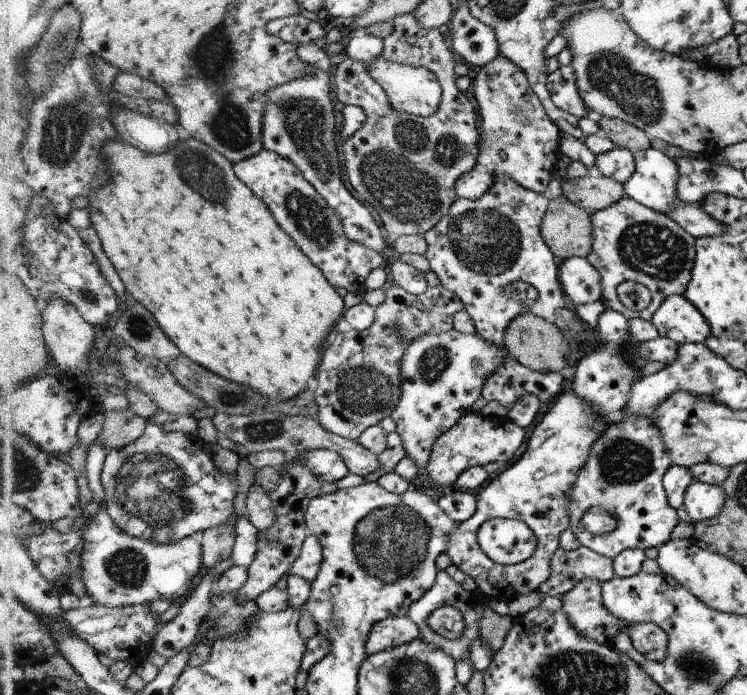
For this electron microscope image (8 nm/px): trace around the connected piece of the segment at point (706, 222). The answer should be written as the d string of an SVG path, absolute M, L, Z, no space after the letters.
M679 203L670 210L666 216L676 221L696 239L704 236L722 235L726 231L724 224L712 218L706 211L697 204Z

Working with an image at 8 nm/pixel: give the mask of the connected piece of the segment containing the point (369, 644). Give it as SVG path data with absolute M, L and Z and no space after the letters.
M395 616L377 622L366 638L366 654L390 650L394 646L408 644L420 637L418 626L408 616Z

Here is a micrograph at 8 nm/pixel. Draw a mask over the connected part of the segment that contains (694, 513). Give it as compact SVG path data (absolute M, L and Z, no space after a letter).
M693 480L684 494L683 507L694 524L718 516L726 502L727 493L722 487Z

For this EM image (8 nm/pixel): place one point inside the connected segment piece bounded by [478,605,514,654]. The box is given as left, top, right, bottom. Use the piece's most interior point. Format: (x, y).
(493, 628)

